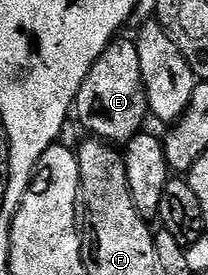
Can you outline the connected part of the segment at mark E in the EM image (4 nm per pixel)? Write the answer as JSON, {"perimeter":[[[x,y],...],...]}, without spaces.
{"perimeter":[[[117,37],[94,60],[86,80],[82,80],[82,88],[78,88],[74,107],[75,121],[81,122],[93,139],[109,144],[126,144],[145,129],[144,121],[150,118],[138,48],[131,37],[124,37]]]}

